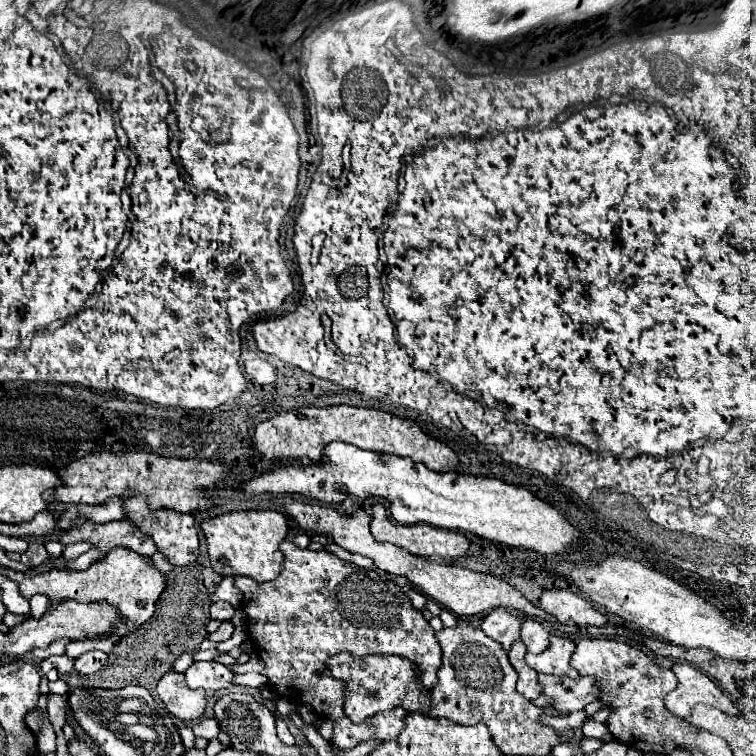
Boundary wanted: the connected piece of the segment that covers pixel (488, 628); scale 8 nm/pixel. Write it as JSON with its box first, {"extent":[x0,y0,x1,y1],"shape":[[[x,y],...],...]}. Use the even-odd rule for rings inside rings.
{"extent":[481,608,523,650],"shape":[[[497,608],[497,610],[491,610],[485,618],[483,618],[483,624],[481,624],[481,630],[497,640],[505,650],[511,648],[511,644],[515,640],[519,640],[521,636],[521,624],[523,624],[523,618],[505,610],[505,608]]]}

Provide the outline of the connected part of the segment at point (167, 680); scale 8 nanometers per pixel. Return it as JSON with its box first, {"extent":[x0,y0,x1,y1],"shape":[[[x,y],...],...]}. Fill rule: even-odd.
{"extent":[157,670,205,720],"shape":[[[169,670],[157,684],[165,708],[181,720],[197,720],[205,712],[205,690],[191,690],[181,672]]]}

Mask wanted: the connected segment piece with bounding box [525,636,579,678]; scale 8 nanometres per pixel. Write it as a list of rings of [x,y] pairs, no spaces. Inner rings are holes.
[[[551,636],[551,646],[541,654],[527,654],[525,660],[537,672],[547,674],[565,674],[579,678],[579,672],[569,664],[571,654],[575,652],[575,642],[563,636]]]

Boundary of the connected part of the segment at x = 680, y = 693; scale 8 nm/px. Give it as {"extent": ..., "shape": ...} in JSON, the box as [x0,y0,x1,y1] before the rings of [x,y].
{"extent":[665,662,739,716],"shape":[[[677,662],[671,670],[675,672],[679,684],[671,694],[667,694],[665,704],[675,716],[691,716],[691,708],[697,704],[709,704],[727,714],[739,714],[739,708],[731,702],[731,698],[701,670],[687,662]]]}

